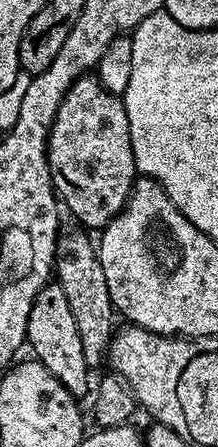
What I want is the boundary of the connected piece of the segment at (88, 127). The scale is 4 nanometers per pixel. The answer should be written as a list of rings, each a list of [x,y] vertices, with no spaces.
[[[94,73],[84,74],[71,85],[69,92],[65,92],[65,100],[61,100],[61,108],[57,108],[57,116],[47,137],[47,159],[56,195],[61,199],[66,213],[68,210],[80,222],[80,227],[102,228],[123,211],[137,177],[129,116],[122,97],[106,90]]]

